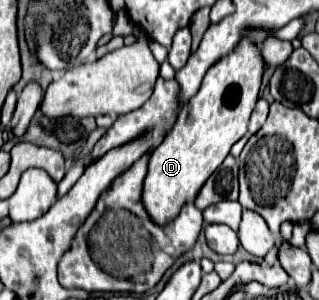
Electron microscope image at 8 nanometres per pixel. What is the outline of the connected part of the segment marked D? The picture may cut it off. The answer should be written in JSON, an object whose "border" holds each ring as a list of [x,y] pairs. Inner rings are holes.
{"border":[[[241,41],[231,55],[207,71],[199,93],[179,111],[173,129],[149,157],[141,203],[155,225],[163,227],[171,223],[181,213],[181,207],[197,197],[205,181],[225,161],[229,149],[247,133],[249,117],[261,89],[261,77],[261,53],[251,41]]]}

